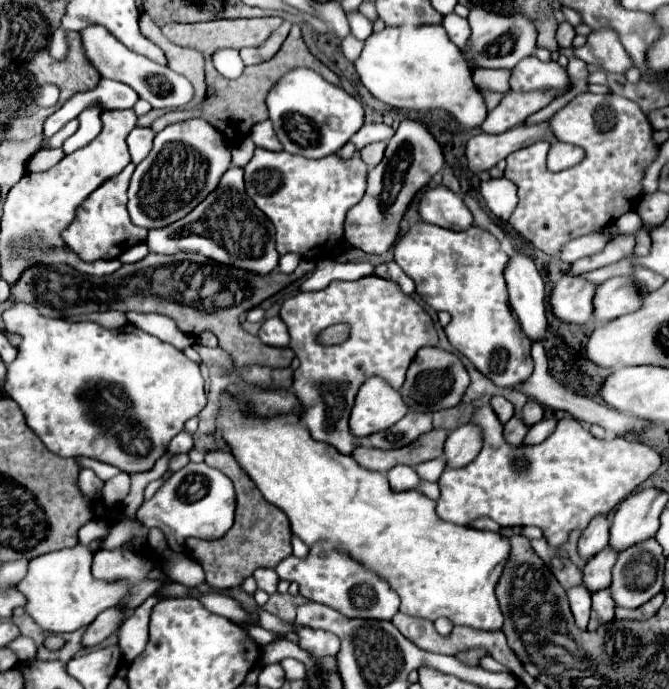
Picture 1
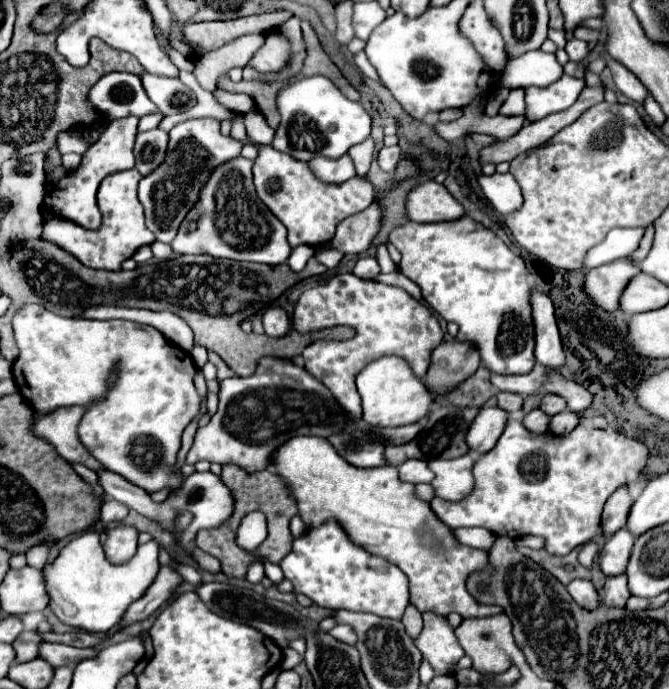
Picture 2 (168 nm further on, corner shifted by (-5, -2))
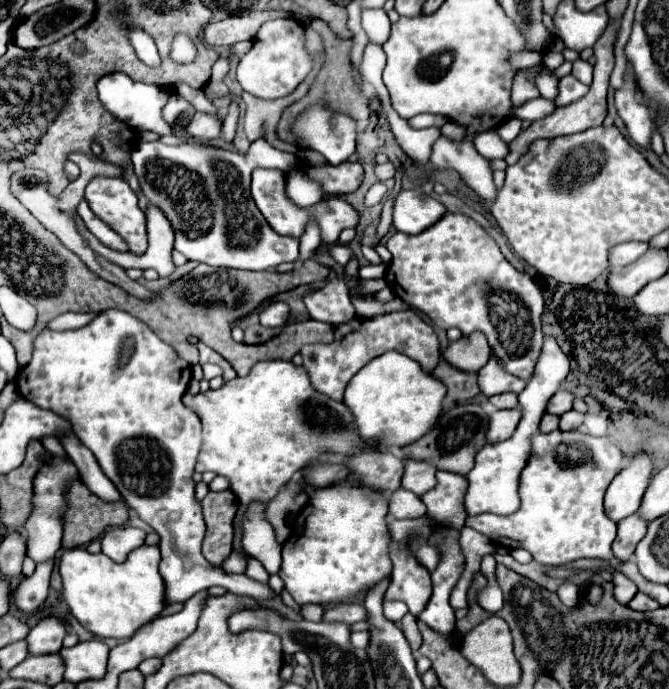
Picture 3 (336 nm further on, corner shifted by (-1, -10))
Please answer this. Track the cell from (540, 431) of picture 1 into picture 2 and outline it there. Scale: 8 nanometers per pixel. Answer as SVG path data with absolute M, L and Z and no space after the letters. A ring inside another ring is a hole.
M562 412L554 418L550 418L550 424L548 424L548 432L556 434L556 436L562 436L562 434L568 434L576 428L576 424L580 422L580 416L576 412Z

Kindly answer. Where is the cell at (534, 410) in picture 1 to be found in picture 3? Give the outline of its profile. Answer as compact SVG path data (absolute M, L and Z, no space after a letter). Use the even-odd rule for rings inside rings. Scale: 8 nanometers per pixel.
M556 392L552 398L550 398L550 404L548 404L548 412L550 414L564 414L568 410L572 410L572 402L574 402L574 394L572 392Z

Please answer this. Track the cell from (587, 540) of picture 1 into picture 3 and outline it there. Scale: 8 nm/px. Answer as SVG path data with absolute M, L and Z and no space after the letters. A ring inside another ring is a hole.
M638 452L614 476L604 498L604 510L610 516L610 520L620 522L622 518L634 514L640 508L642 496L652 478L652 470L652 456L648 452Z

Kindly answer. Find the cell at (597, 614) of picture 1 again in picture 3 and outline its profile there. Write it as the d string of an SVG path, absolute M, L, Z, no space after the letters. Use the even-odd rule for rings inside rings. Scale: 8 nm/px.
M614 570L614 594L616 594L616 600L620 604L628 604L634 598L636 592L638 592L636 584L628 576L624 576L620 570Z

